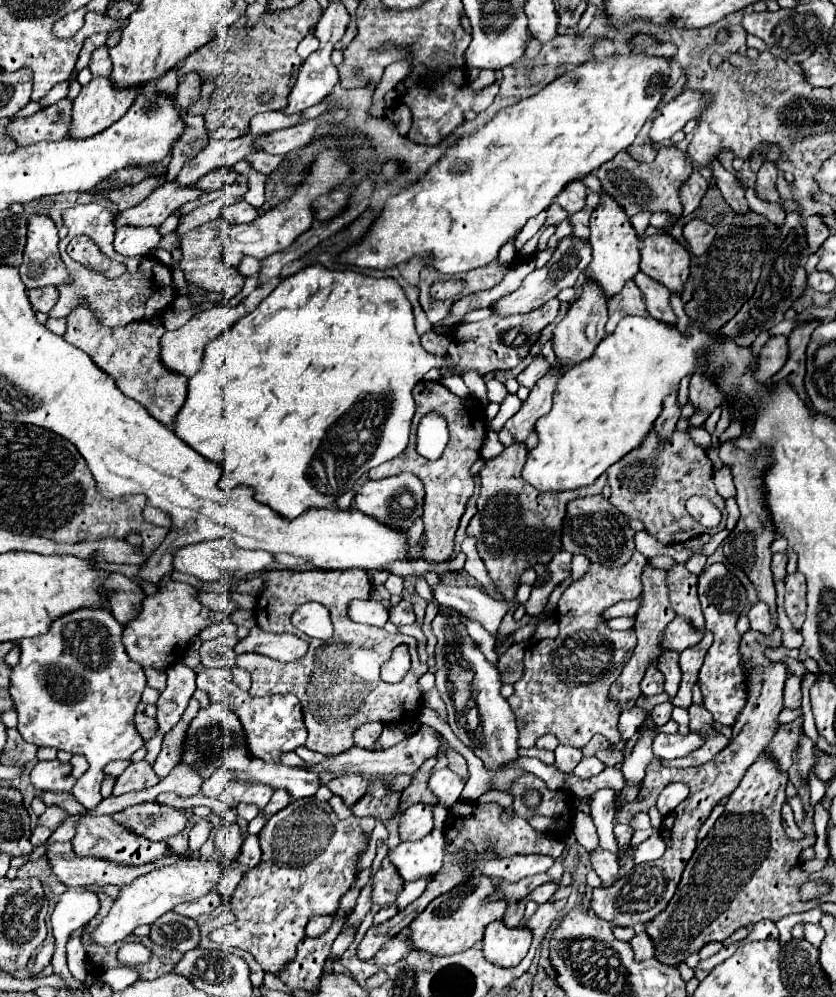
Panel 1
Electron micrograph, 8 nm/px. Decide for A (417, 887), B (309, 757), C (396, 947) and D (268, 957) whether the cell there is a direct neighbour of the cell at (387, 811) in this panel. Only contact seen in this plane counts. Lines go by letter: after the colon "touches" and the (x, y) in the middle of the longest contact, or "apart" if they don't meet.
A: apart
B: apart
C: apart
D: touches (363, 816)

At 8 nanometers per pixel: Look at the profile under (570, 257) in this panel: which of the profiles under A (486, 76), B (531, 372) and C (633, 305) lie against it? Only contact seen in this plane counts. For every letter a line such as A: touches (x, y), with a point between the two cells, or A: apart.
A: apart
B: apart
C: apart

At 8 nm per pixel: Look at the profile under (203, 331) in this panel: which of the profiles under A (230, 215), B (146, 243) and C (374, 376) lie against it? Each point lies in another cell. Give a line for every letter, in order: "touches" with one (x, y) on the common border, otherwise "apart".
A: apart
B: apart
C: touches (214, 339)

